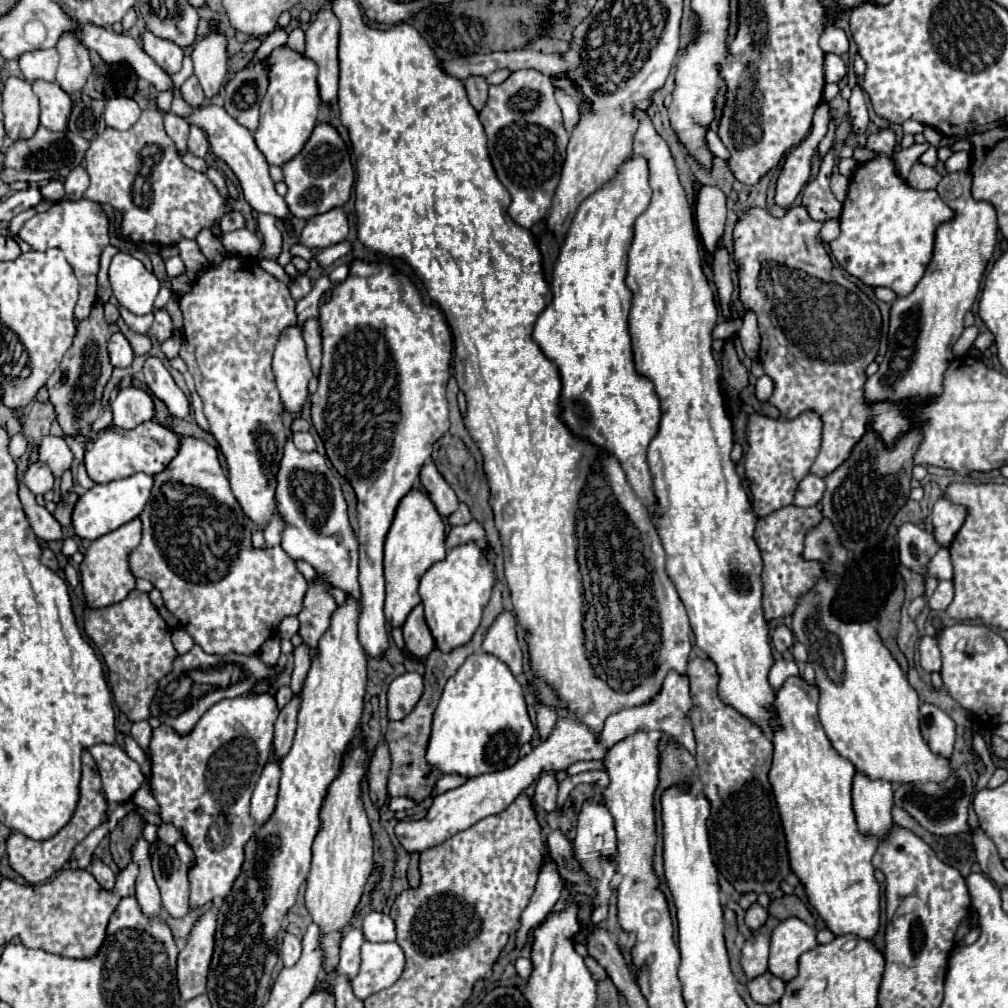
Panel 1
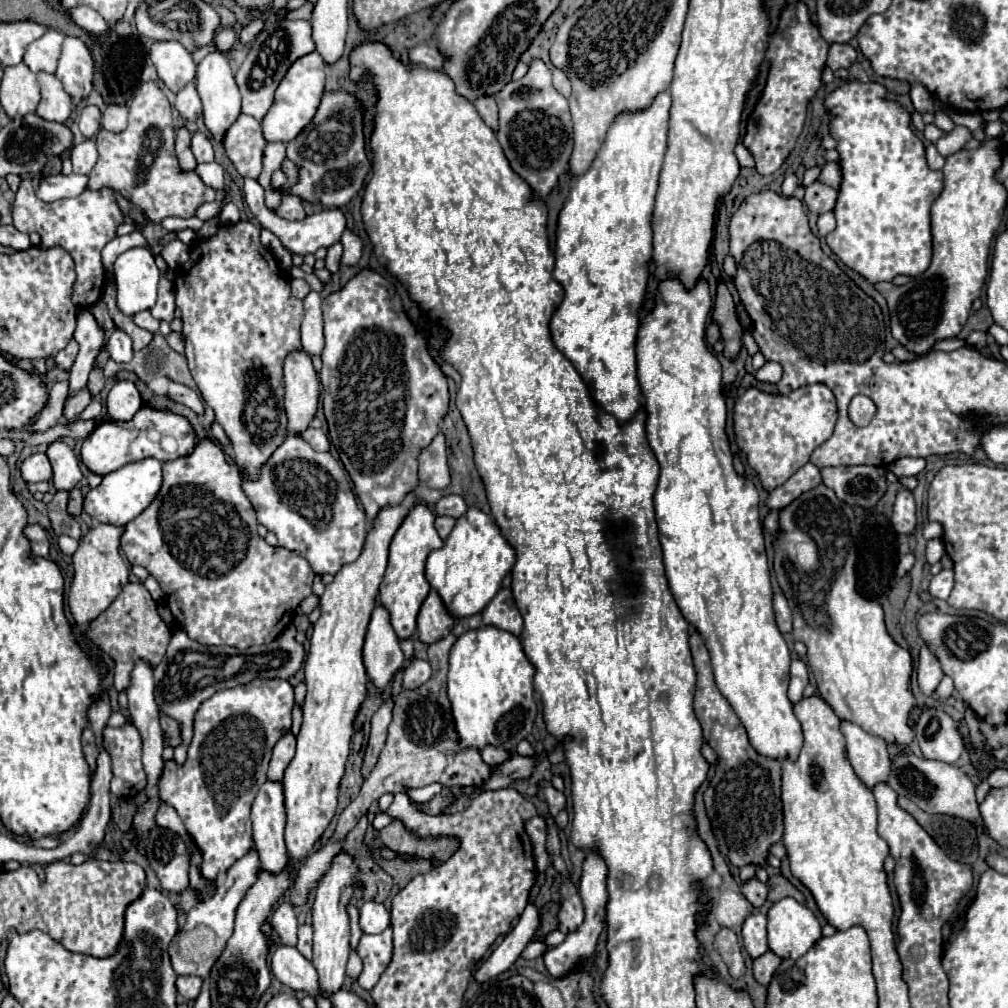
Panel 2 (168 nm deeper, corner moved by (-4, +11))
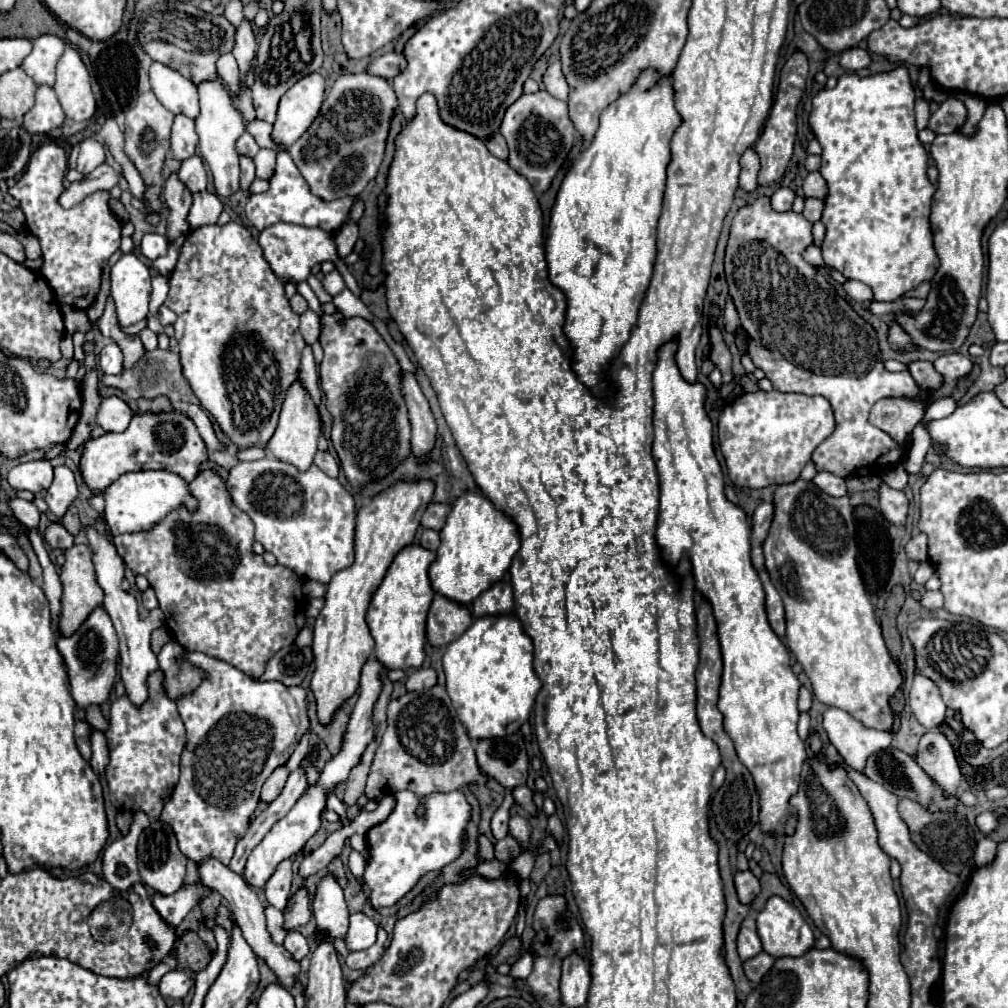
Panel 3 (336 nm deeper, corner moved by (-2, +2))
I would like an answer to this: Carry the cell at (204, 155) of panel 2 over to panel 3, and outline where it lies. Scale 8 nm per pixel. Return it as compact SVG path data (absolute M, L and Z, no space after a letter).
M193 155L191 159L185 159L181 163L177 177L191 193L199 193L207 187L207 173L203 167L203 161L197 155Z

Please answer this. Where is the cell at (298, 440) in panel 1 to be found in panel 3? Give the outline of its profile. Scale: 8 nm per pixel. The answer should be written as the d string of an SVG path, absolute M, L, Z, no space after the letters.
M317 451L317 455L315 455L315 465L317 465L323 473L327 473L329 477L337 477L337 475L339 475L339 463L337 463L335 457L333 457L331 453L327 453L327 451Z

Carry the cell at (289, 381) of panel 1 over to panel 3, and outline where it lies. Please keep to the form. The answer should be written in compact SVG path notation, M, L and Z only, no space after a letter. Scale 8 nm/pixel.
M297 381L291 385L283 405L281 405L281 415L279 415L279 423L275 429L275 435L269 439L267 447L271 451L271 455L283 463L291 463L295 465L299 471L307 471L313 463L313 457L317 453L317 439L321 435L319 429L319 415L317 415L317 407L313 405L313 399L309 397L309 393L305 391L303 383Z

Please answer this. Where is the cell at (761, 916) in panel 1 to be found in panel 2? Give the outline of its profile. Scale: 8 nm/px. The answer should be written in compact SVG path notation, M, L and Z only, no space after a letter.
M757 878L749 880L747 884L743 884L741 890L743 890L743 896L745 896L755 908L761 908L761 906L765 904L765 900L767 900L767 886L761 884Z

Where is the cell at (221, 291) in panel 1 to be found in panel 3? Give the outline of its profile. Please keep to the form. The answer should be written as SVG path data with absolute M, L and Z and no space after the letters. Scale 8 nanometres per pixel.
M235 221L227 225L195 227L179 249L177 265L169 277L165 305L177 313L175 339L179 341L183 375L201 405L215 417L223 433L239 447L265 445L275 433L279 411L289 387L299 379L299 361L305 341L299 333L299 317L291 311L283 283L275 279L263 259L259 243Z

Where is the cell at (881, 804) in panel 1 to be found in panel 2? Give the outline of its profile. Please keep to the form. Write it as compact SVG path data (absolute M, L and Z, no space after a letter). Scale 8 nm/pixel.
M843 722L841 730L847 740L849 762L859 780L867 788L875 788L881 782L885 784L891 774L891 758L885 742L851 722Z

